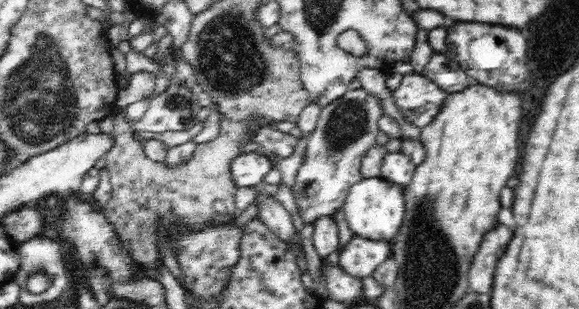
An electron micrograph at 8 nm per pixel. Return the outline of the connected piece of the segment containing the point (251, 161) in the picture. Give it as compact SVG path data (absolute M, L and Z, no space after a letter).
M255 150L240 154L231 165L231 172L238 187L260 185L266 174L274 169L273 160Z

